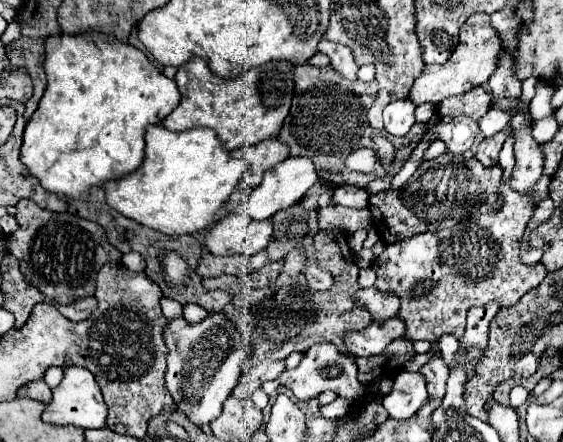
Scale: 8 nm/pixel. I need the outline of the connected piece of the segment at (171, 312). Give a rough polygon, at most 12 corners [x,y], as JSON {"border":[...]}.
{"border":[[161,298],[161,310],[167,320],[183,314],[181,304]]}

